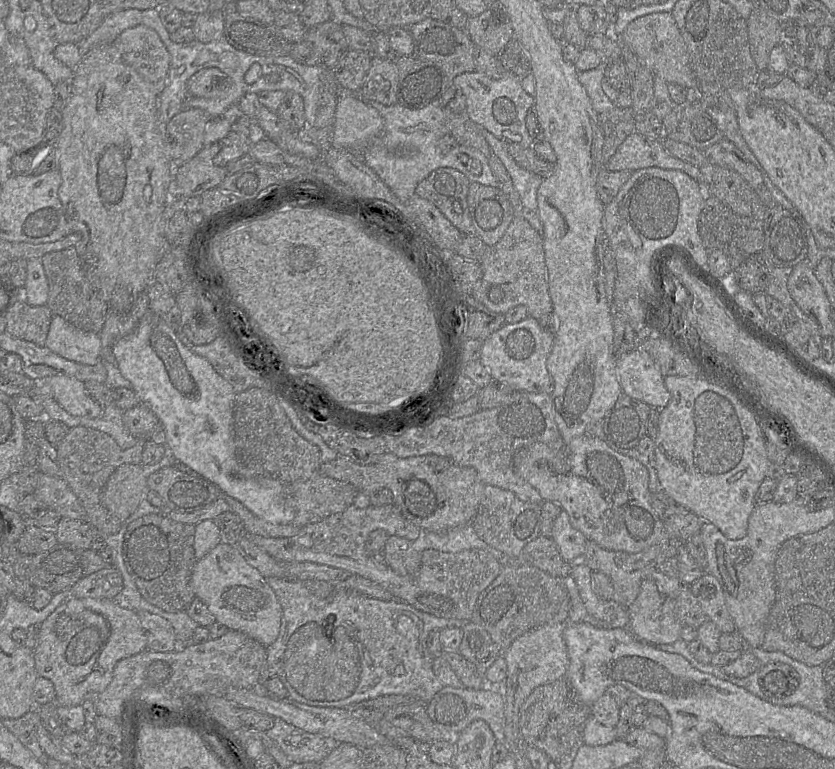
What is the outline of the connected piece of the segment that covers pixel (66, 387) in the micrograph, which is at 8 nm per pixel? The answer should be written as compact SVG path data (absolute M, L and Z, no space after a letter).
M65 374L54 375L43 382L70 415L91 419L102 415L103 407L88 394L84 382Z

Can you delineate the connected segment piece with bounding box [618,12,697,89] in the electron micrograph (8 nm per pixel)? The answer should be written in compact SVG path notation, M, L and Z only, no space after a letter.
M656 12L636 18L629 23L618 40L640 58L654 77L686 89L697 87L697 79L691 68L685 41L670 12Z

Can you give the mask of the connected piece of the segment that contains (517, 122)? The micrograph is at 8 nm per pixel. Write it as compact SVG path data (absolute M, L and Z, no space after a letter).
M474 71L457 75L452 80L452 84L456 90L461 90L465 96L466 108L464 113L466 117L479 128L487 130L507 145L512 141L504 136L505 131L519 134L521 136L519 145L522 148L532 146L533 140L527 131L525 119L527 112L534 106L535 100L522 88L521 78L511 72L505 72L500 79L492 79L483 73Z

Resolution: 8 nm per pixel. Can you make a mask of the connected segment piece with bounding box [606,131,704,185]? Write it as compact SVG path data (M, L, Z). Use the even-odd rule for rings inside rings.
M634 131L618 147L606 164L609 171L636 171L657 167L665 170L679 170L704 185L704 174L699 168L671 156L662 140L651 140Z

